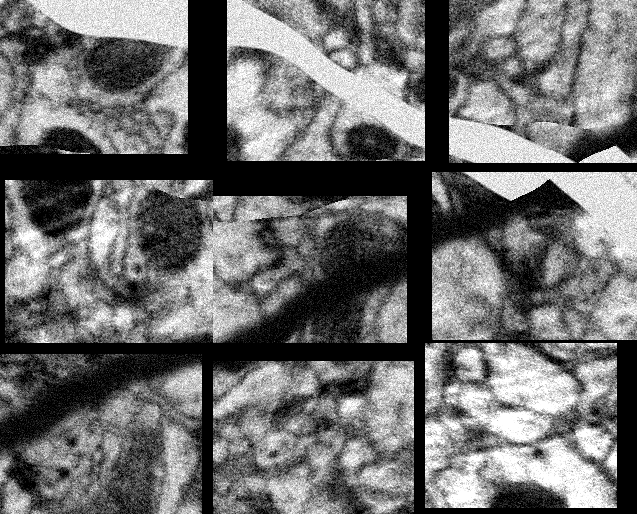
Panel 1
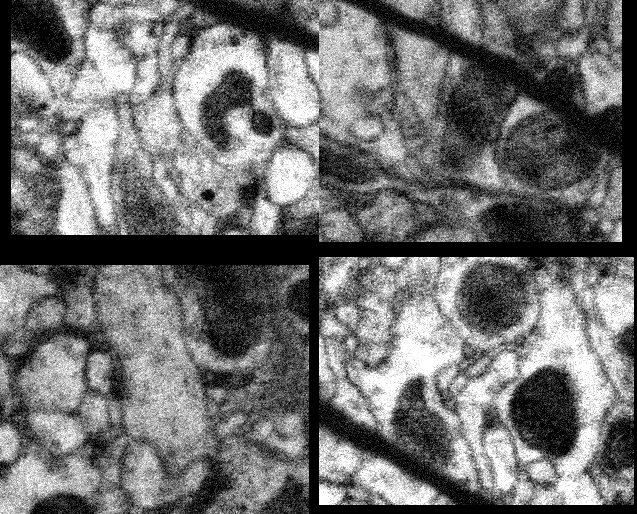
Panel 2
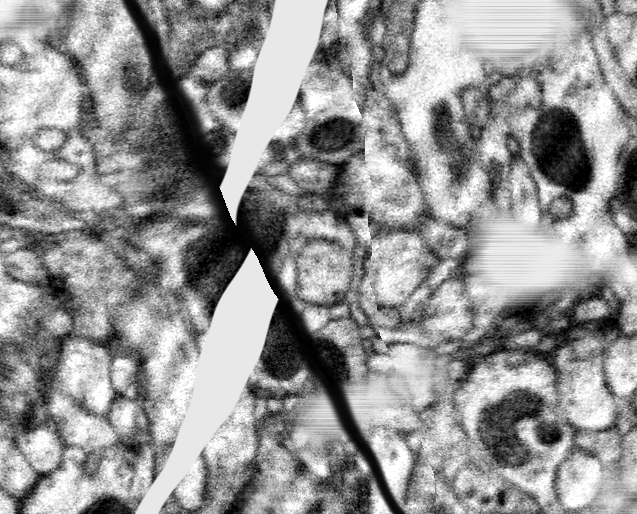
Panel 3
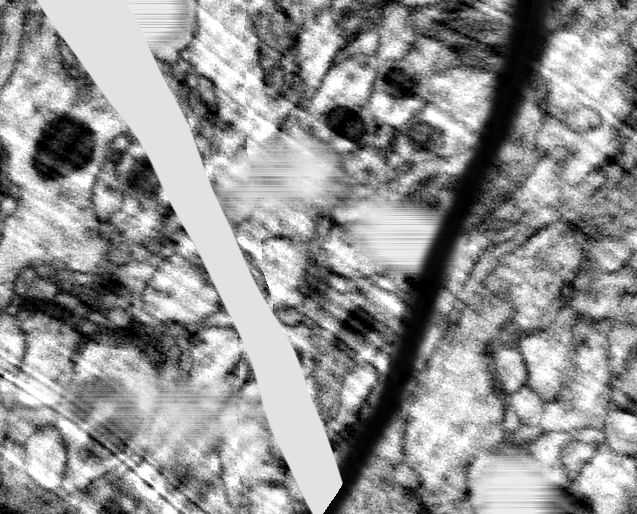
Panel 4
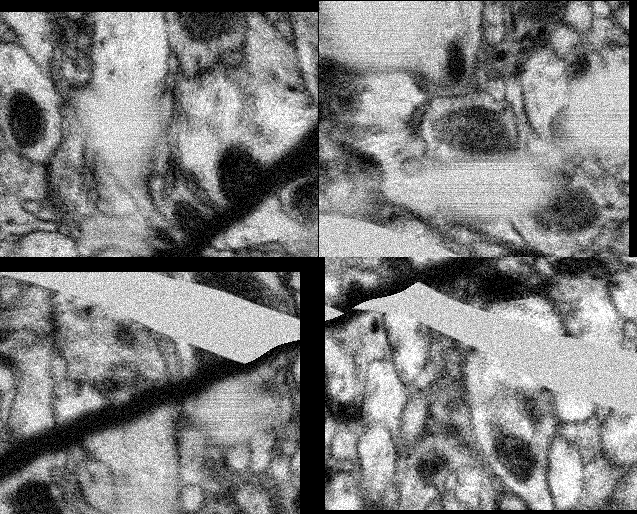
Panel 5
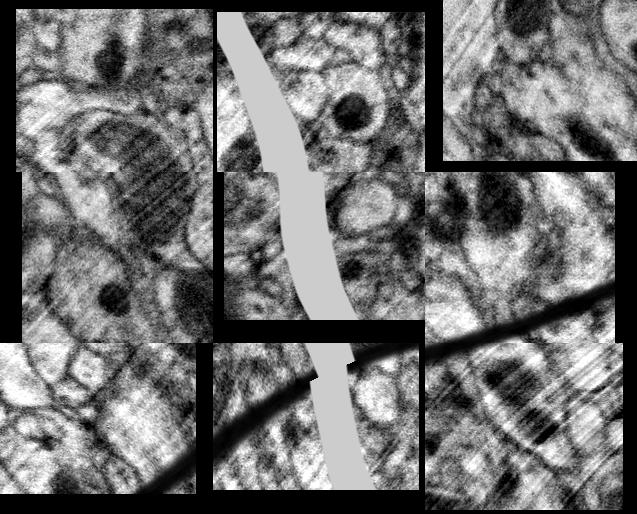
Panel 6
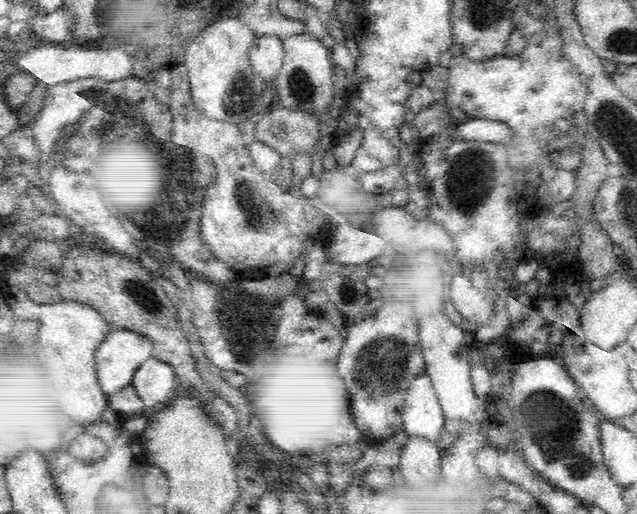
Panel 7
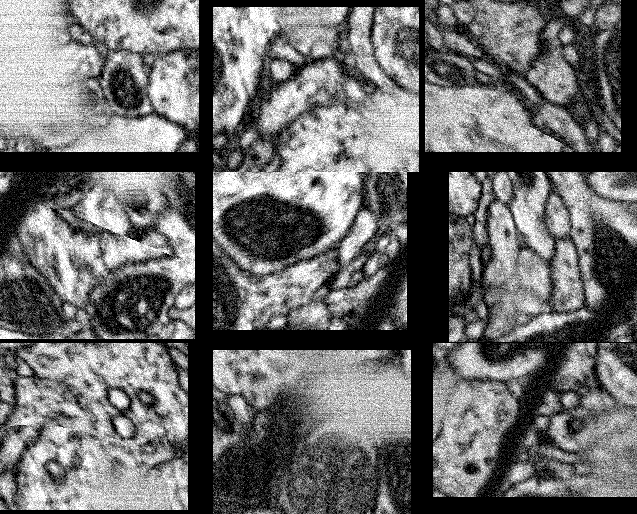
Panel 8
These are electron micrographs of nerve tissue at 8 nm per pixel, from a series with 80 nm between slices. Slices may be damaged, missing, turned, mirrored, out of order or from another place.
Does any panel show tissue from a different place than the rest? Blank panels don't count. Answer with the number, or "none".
8

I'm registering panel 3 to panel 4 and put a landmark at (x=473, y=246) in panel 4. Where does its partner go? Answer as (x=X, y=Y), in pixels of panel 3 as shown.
(x=166, y=244)

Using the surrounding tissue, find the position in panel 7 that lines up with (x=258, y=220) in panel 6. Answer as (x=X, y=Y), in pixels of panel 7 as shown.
(x=294, y=230)

